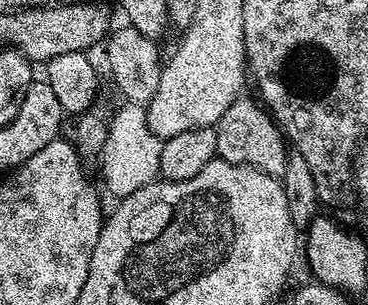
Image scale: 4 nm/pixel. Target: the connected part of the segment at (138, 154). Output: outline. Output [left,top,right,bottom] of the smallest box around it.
[100,103,163,199]

